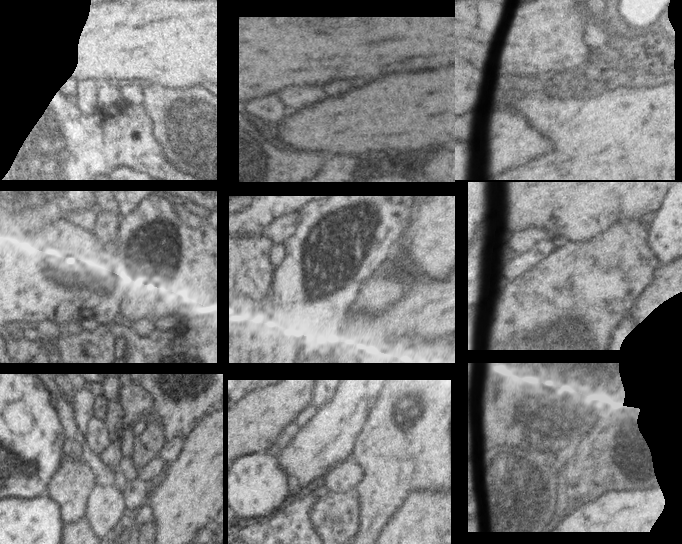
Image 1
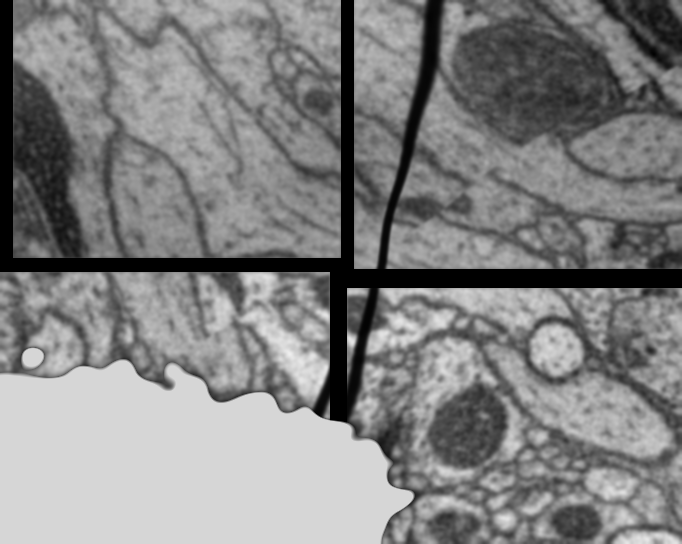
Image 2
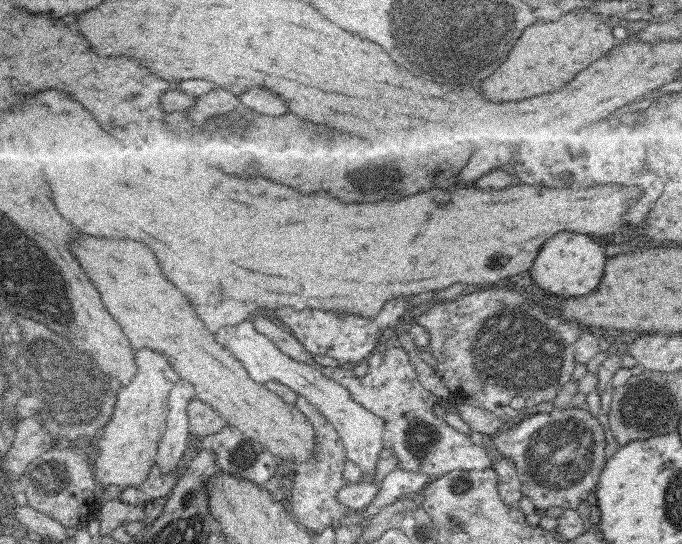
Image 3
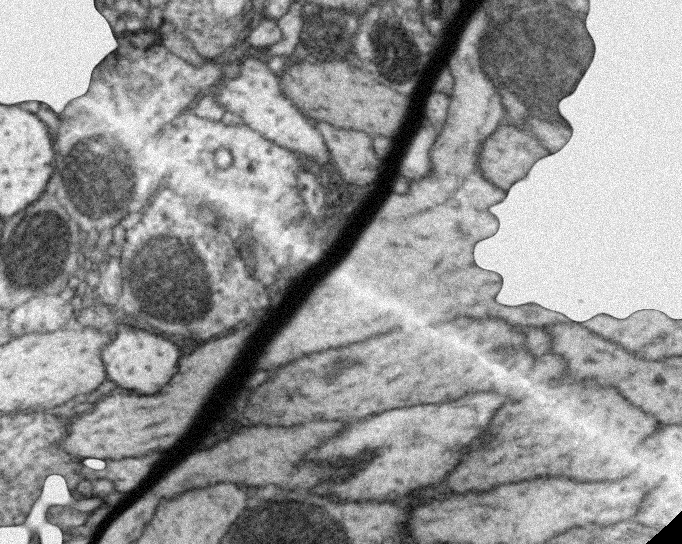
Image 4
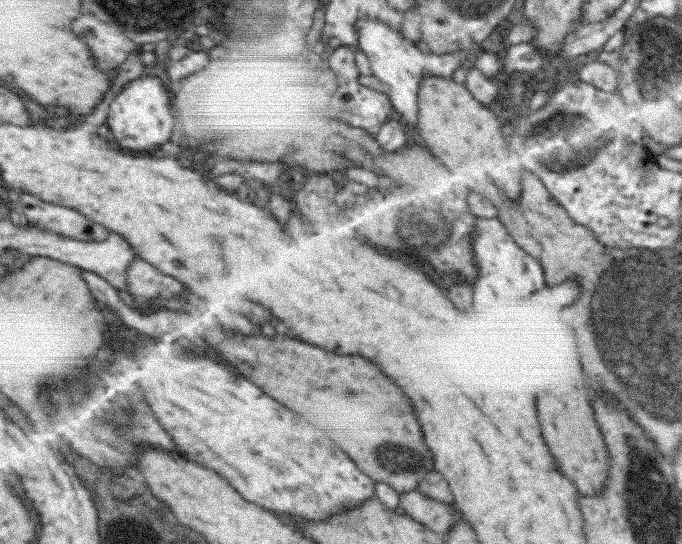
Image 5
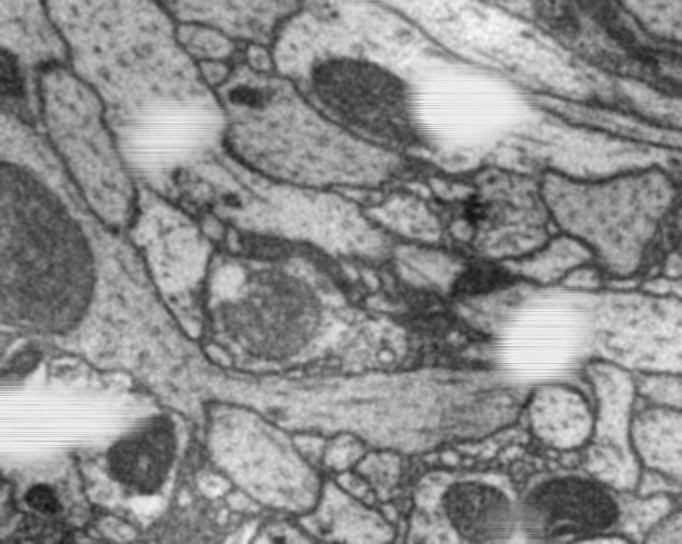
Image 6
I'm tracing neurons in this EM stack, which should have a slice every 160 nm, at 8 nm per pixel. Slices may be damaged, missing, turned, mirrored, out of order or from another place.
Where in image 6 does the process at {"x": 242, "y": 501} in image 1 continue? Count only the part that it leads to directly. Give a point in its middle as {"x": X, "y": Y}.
{"x": 561, "y": 419}

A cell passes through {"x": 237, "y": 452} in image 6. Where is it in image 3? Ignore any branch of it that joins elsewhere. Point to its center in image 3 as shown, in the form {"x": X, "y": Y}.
{"x": 153, "y": 312}

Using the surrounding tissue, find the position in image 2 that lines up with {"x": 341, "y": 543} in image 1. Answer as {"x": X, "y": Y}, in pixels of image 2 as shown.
{"x": 584, "y": 231}

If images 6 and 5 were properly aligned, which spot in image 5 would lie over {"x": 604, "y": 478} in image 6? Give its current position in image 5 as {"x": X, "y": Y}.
{"x": 105, "y": 26}

